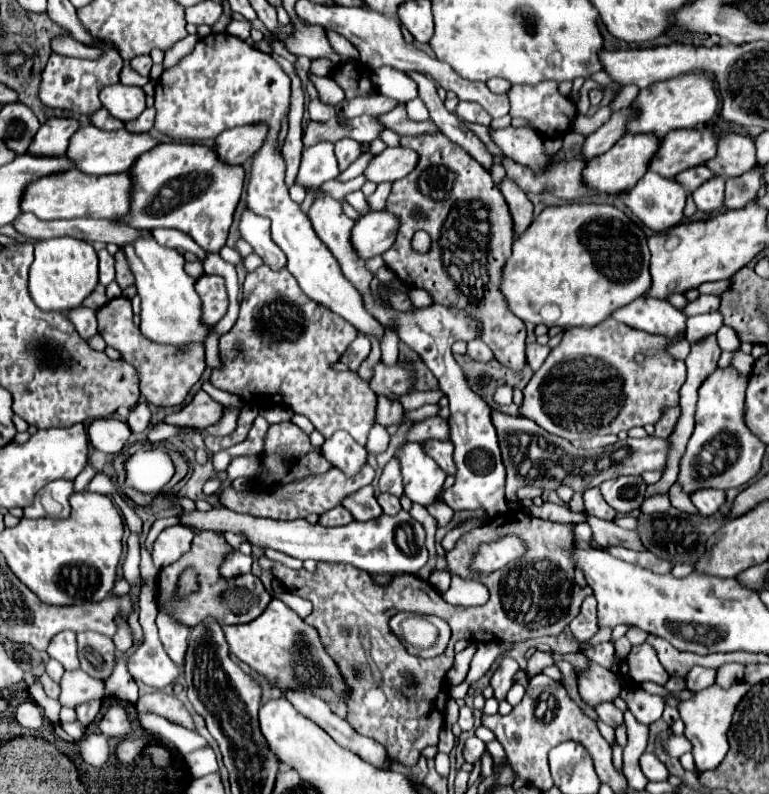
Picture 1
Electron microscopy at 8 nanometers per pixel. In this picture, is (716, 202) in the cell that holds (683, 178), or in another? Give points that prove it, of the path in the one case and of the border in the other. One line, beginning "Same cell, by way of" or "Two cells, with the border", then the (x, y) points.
Two cells, with the border (691, 194), (693, 191), (695, 191), (695, 189), (698, 189), (701, 185), (703, 185), (703, 183), (706, 183), (710, 178), (716, 176)

